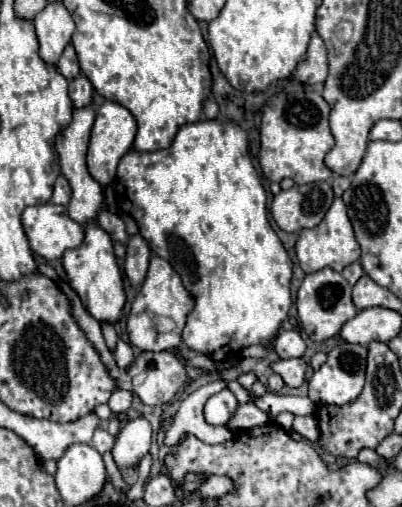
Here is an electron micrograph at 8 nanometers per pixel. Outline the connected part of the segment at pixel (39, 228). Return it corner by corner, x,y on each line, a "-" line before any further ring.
51,202
27,206
21,214
21,224
31,250
45,260
57,260
65,250
83,242
83,226
69,218
65,206

